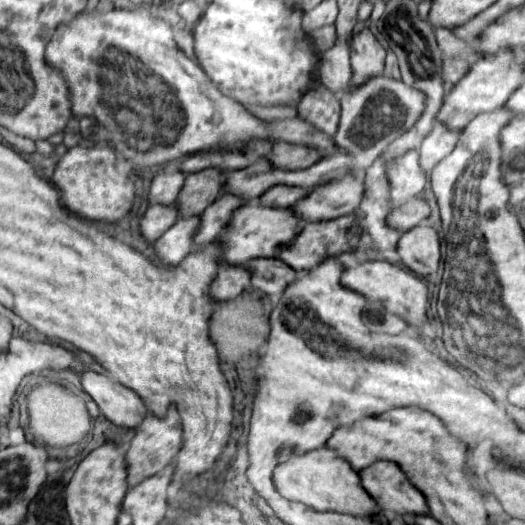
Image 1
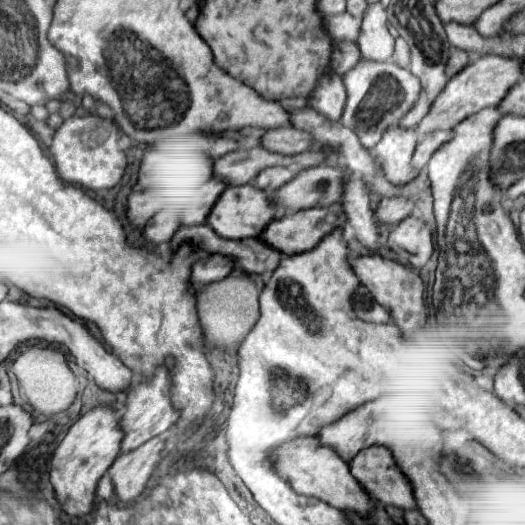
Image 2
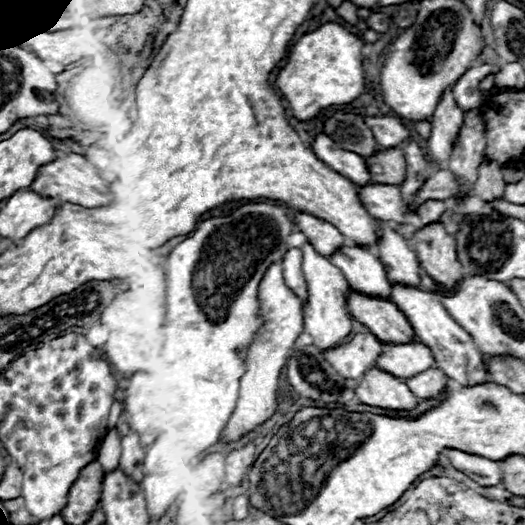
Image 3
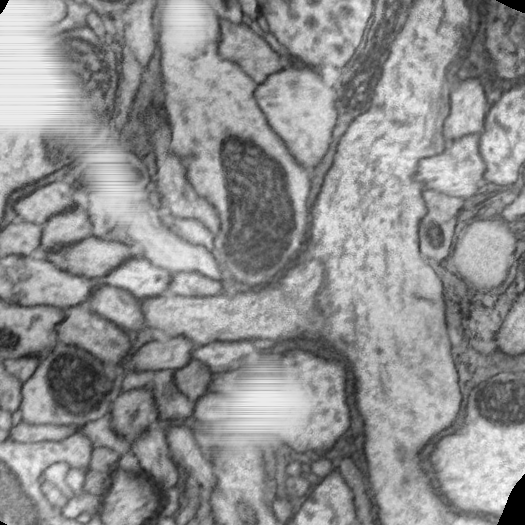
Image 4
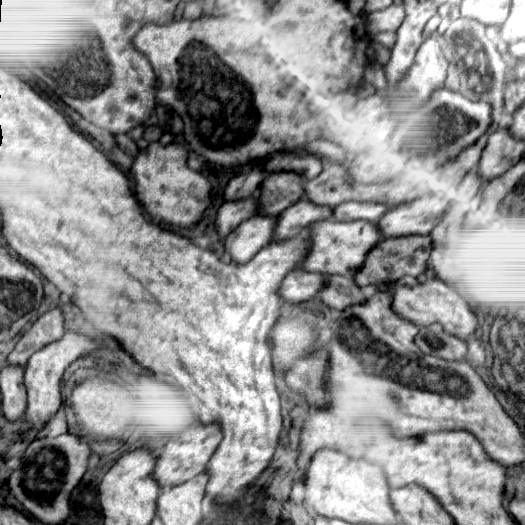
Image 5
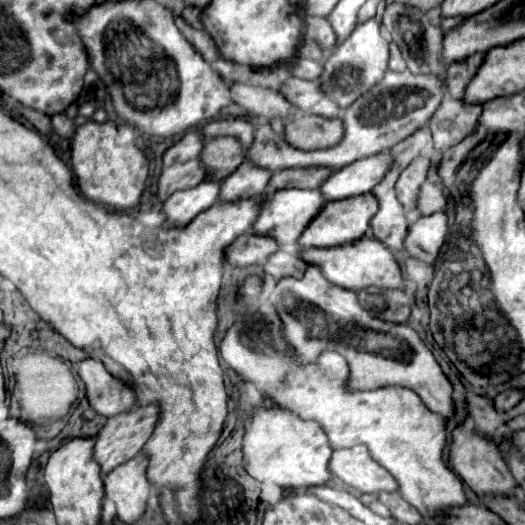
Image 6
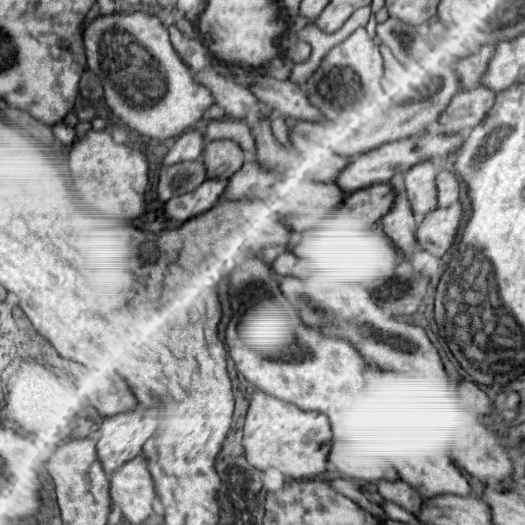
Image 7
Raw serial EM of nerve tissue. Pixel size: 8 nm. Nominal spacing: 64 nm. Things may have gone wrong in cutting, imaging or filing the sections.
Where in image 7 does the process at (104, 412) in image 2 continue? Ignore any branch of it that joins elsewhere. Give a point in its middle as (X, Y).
(83, 489)

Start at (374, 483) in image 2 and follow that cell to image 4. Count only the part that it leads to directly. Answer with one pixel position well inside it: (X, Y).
(238, 42)

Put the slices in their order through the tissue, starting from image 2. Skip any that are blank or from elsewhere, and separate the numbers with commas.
2, 1, 5, 6, 7, 3, 4

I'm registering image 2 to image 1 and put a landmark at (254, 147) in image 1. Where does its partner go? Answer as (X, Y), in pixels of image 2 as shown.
(256, 128)

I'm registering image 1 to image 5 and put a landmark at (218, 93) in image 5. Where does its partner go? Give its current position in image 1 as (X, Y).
(140, 92)

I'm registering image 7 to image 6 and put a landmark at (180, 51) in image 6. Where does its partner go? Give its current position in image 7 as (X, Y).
(174, 57)

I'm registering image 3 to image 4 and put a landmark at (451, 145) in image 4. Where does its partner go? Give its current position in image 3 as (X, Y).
(50, 199)

